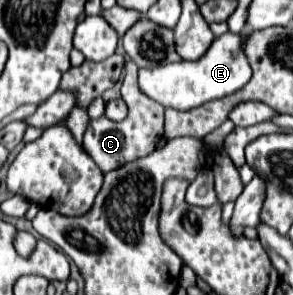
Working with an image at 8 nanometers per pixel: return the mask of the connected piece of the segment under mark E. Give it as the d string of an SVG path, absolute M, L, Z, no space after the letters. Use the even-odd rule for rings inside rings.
M245 31L239 35L225 33L213 41L205 57L197 61L179 61L179 63L165 63L153 69L139 69L139 85L141 91L151 97L153 101L161 103L163 107L173 107L179 111L189 111L199 107L207 101L221 99L239 91L251 79L251 67L247 57L241 53Z

